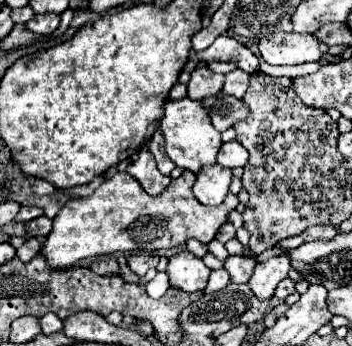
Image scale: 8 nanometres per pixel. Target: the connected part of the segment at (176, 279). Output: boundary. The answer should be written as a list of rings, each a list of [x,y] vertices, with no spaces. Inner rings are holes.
[[[182,251],[168,261],[166,273],[170,277],[170,287],[182,289],[186,293],[196,293],[204,291],[210,269],[204,265],[202,259],[194,257],[190,251]]]

